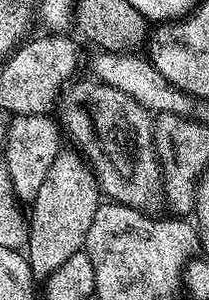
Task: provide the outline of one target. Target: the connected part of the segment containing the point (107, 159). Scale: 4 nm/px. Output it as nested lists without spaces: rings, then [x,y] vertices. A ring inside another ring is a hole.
[[[86,77],[83,83],[74,81],[58,96],[56,102],[56,123],[59,128],[75,143],[77,154],[87,163],[98,182],[98,190],[111,203],[135,207],[138,211],[149,212],[150,207],[158,203],[164,195],[164,164],[159,158],[158,144],[154,139],[155,116],[146,111],[140,101],[128,97],[128,93],[120,93],[120,89],[112,89],[112,85],[99,83]]]

